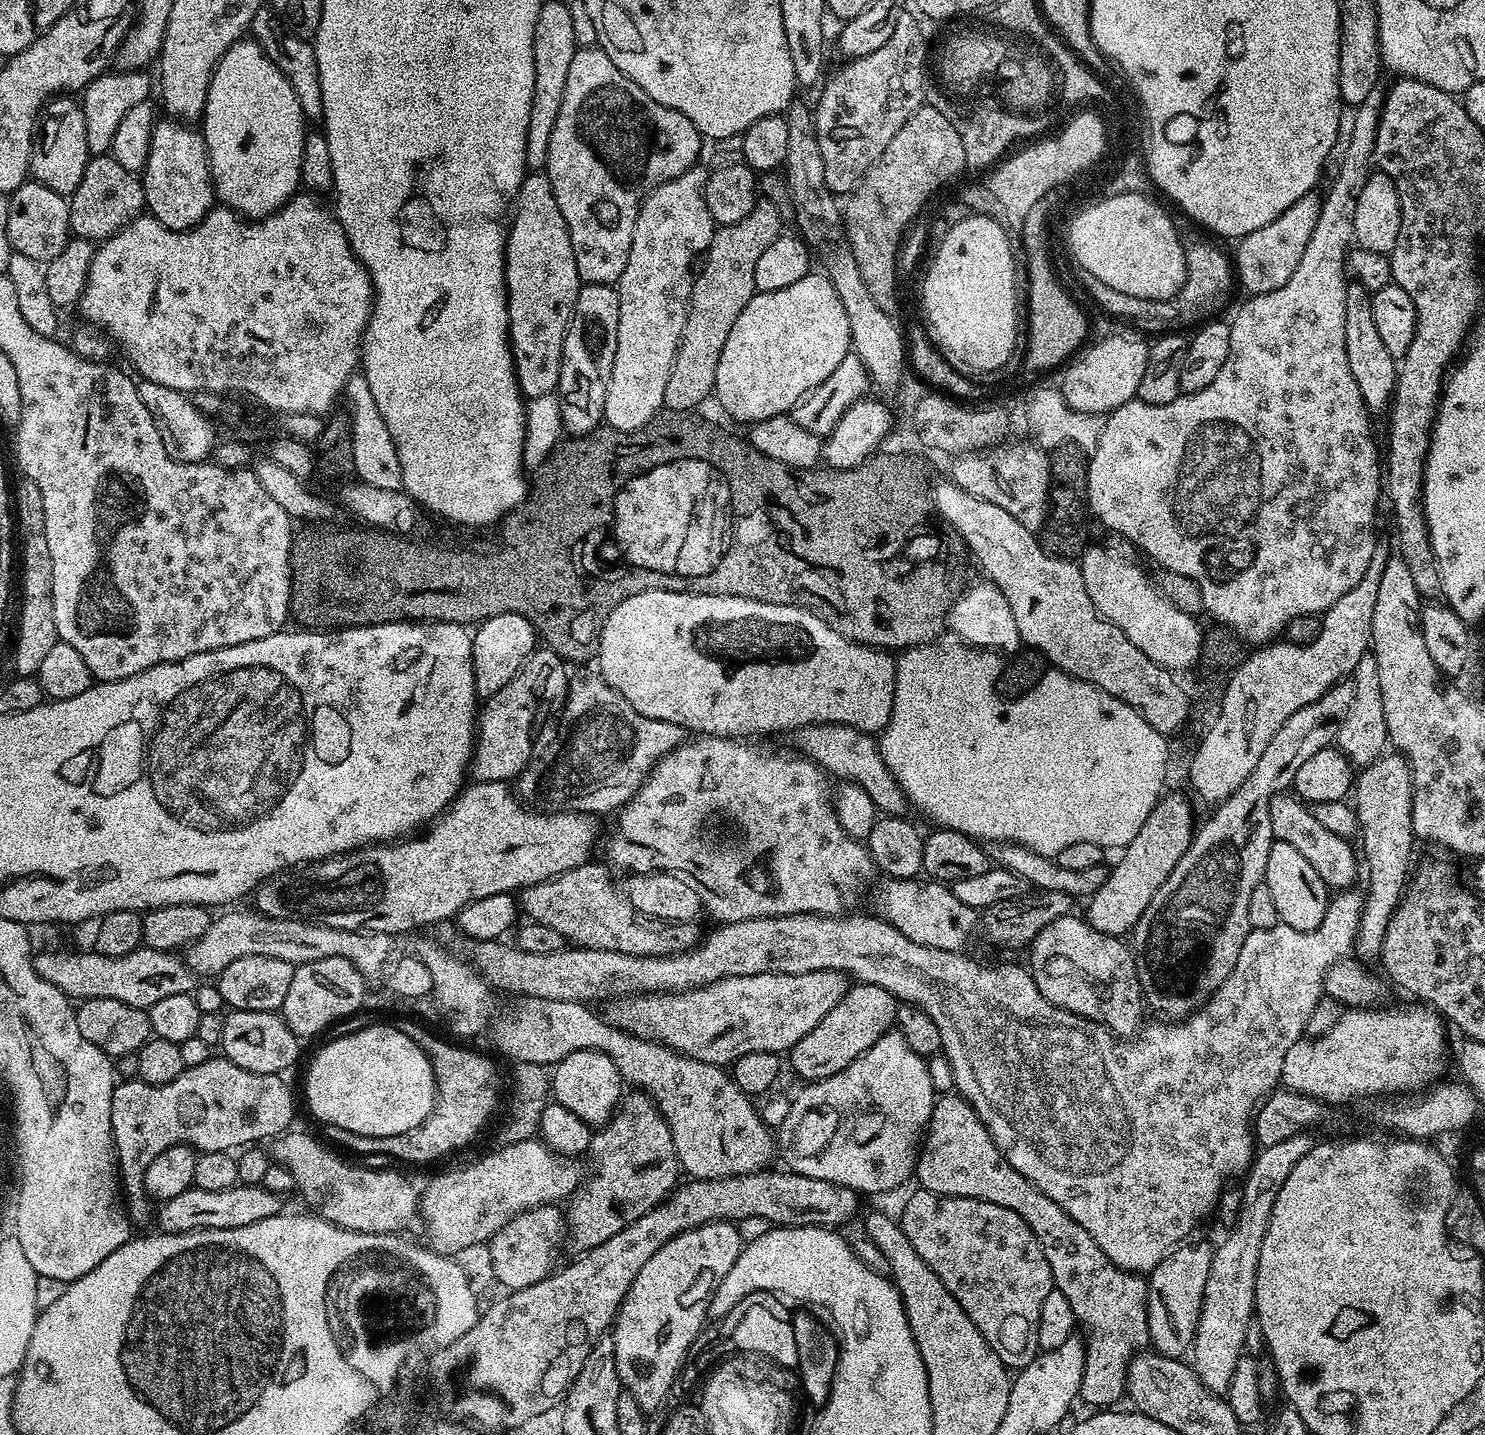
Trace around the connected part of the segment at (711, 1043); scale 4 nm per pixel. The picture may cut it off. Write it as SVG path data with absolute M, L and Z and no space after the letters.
M834 970L722 978L687 992L621 995L610 1020L631 1036L664 1044L682 1056L731 1066L742 1054L787 1053L838 1006L849 987L849 977Z

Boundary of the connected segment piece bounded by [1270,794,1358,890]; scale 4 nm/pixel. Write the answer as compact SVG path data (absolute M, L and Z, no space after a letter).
M1276 795L1270 802L1270 826L1272 835L1276 840L1286 842L1318 870L1318 878L1326 882L1329 889L1348 890L1353 887L1356 880L1356 860L1358 864L1358 852L1351 848L1349 841L1343 836L1331 833L1315 818L1315 811L1309 810L1295 795Z

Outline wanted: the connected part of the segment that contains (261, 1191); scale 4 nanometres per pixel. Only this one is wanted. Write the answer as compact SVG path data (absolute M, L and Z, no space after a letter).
M237 1183L230 1190L202 1190L188 1188L178 1198L163 1201L158 1208L160 1232L200 1232L203 1228L226 1230L238 1226L250 1226L250 1222L262 1222L262 1218L274 1218L285 1211L284 1196L274 1194L259 1184Z

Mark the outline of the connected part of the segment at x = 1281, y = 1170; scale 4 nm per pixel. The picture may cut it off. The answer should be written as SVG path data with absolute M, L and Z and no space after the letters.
M1311 1131L1290 1134L1290 1138L1282 1138L1282 1142L1274 1142L1274 1146L1260 1148L1255 1153L1251 1167L1242 1177L1241 1208L1238 1210L1235 1226L1225 1235L1225 1240L1215 1245L1210 1262L1210 1274L1206 1278L1204 1301L1200 1311L1200 1321L1196 1327L1196 1336L1192 1339L1190 1349L1190 1367L1196 1371L1201 1382L1212 1392L1227 1393L1230 1382L1234 1378L1234 1370L1245 1355L1244 1343L1248 1340L1248 1319L1251 1321L1256 1307L1256 1263L1262 1250L1262 1238L1266 1238L1266 1230L1270 1222L1270 1214L1274 1214L1274 1202L1278 1199L1278 1190L1282 1190L1290 1170L1308 1153L1308 1138Z

